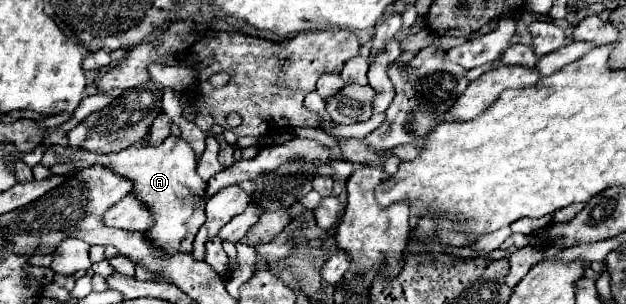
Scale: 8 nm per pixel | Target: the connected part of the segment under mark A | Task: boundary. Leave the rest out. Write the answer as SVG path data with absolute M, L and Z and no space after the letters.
M170 134L164 138L160 144L144 142L144 144L132 144L130 148L116 152L116 154L94 154L88 150L72 152L70 148L64 148L60 145L53 146L52 149L58 156L58 163L67 163L69 161L76 164L76 168L88 168L94 164L102 164L114 172L118 172L124 178L130 178L134 182L132 192L140 202L144 202L152 216L154 216L154 226L146 232L146 236L158 244L162 250L168 254L176 252L190 252L194 236L198 228L204 224L204 208L196 208L194 202L198 196L204 194L206 182L196 174L196 152L192 146L182 138Z

